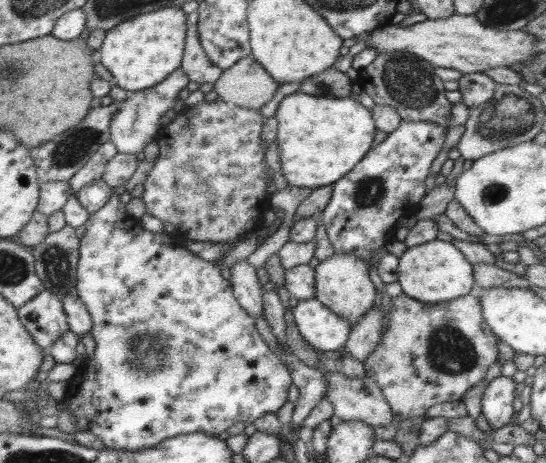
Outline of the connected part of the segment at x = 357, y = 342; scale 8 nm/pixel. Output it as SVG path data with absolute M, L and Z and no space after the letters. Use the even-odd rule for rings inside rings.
M382 303L374 304L360 321L353 325L349 338L343 345L344 351L352 355L352 358L363 363L380 343L383 311Z

